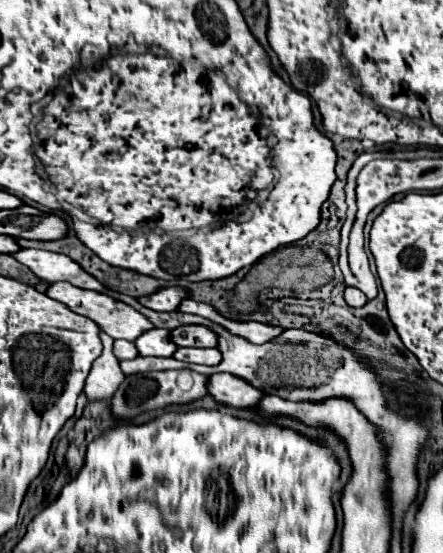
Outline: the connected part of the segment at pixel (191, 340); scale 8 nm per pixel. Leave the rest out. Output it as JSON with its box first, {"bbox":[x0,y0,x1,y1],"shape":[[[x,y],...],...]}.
{"bbox":[170,326,216,348],"shape":[[[180,326],[172,330],[170,338],[176,346],[196,346],[196,348],[212,348],[216,346],[216,336],[208,332],[206,326]]]}

